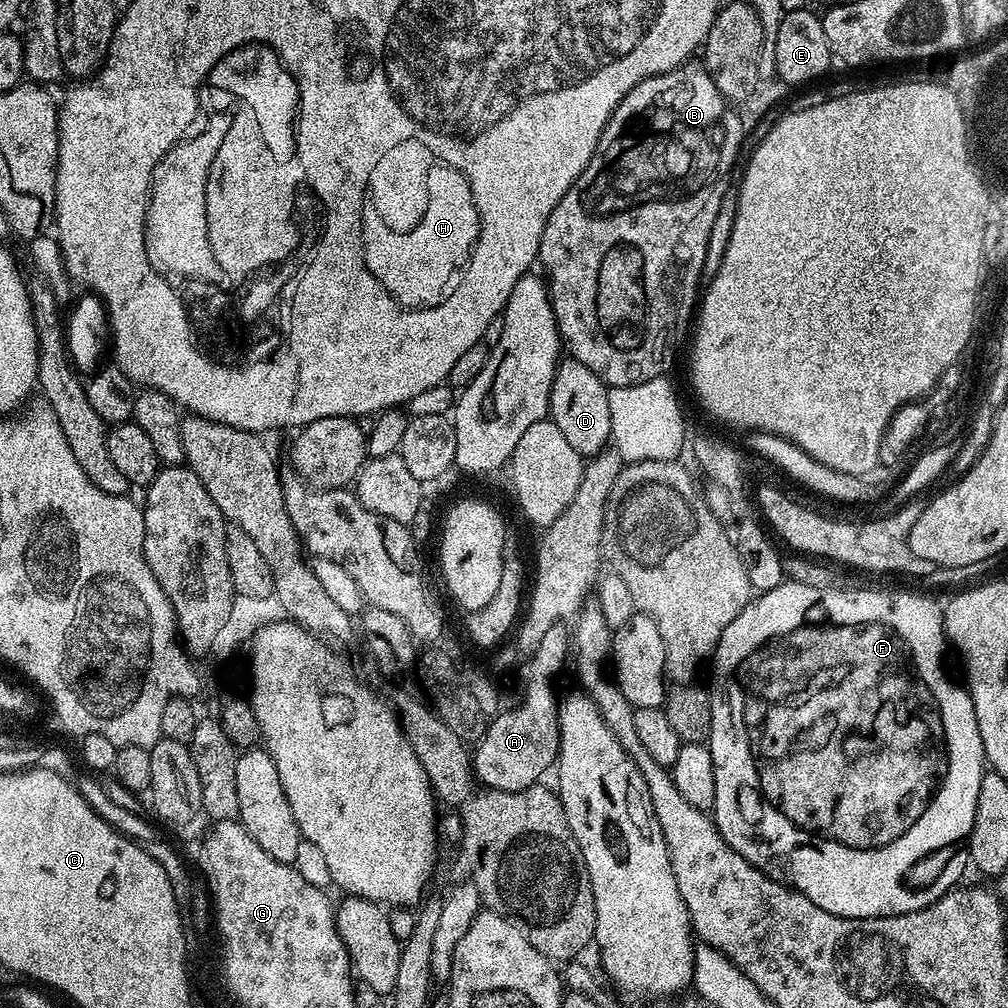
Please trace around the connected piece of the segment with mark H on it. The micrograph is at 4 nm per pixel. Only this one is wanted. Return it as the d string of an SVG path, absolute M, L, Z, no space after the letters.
M429 151L424 175L424 208L420 217L405 228L390 227L388 220L381 219L383 213L379 204L375 203L375 196L368 196L372 201L372 210L377 211L380 219L375 224L374 234L364 241L364 265L374 274L374 278L378 278L392 299L401 308L409 310L432 308L444 299L480 233L480 215L468 180L462 173L449 164L443 164Z

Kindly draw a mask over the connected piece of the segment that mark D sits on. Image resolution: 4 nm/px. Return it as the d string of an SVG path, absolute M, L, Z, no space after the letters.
M564 358L557 364L556 377L552 383L550 402L548 403L550 419L553 424L558 426L558 430L562 430L562 438L566 438L566 442L570 442L570 446L574 446L574 450L582 458L596 456L604 448L609 447L612 439L612 432L608 391L608 385L604 384L594 374L594 370L582 366L582 362L578 362L571 358Z

